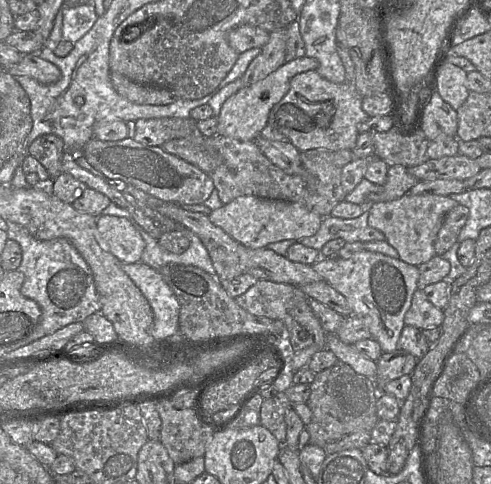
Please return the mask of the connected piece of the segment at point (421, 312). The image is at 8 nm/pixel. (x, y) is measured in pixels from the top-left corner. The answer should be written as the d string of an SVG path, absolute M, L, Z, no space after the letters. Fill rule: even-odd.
M417 289L411 306L405 314L404 323L420 330L440 327L444 320L443 310L435 307L425 296L422 289Z

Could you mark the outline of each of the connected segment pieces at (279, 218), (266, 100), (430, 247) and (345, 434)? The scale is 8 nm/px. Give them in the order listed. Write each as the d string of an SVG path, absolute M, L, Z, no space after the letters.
M256 196L237 197L220 208L212 210L208 218L238 243L251 249L263 248L282 240L300 240L313 236L319 230L323 219L302 204Z
M303 56L285 62L277 70L264 79L249 86L242 87L230 96L222 105L218 116L217 135L222 135L240 141L255 141L268 123L272 107L278 103L289 90L289 81L299 73L317 70L319 62L312 57Z
M404 195L388 202L378 202L370 206L368 225L385 236L396 249L403 262L419 266L436 256L435 241L445 215L459 205L449 196L441 195Z
M338 361L334 366L315 375L310 384L310 396L307 405L312 412L311 422L305 426L309 432L309 443L319 446L327 455L350 449L363 449L371 442L372 430L378 422L376 402L379 389L374 379L357 373L348 364Z

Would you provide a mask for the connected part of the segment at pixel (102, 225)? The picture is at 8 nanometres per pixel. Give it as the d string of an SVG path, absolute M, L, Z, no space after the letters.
M100 215L98 232L107 249L121 262L141 262L145 242L138 230L124 217Z

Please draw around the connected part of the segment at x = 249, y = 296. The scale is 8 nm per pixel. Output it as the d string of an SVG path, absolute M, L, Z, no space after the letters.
M258 280L234 300L241 308L253 315L284 321L295 287L285 283Z

